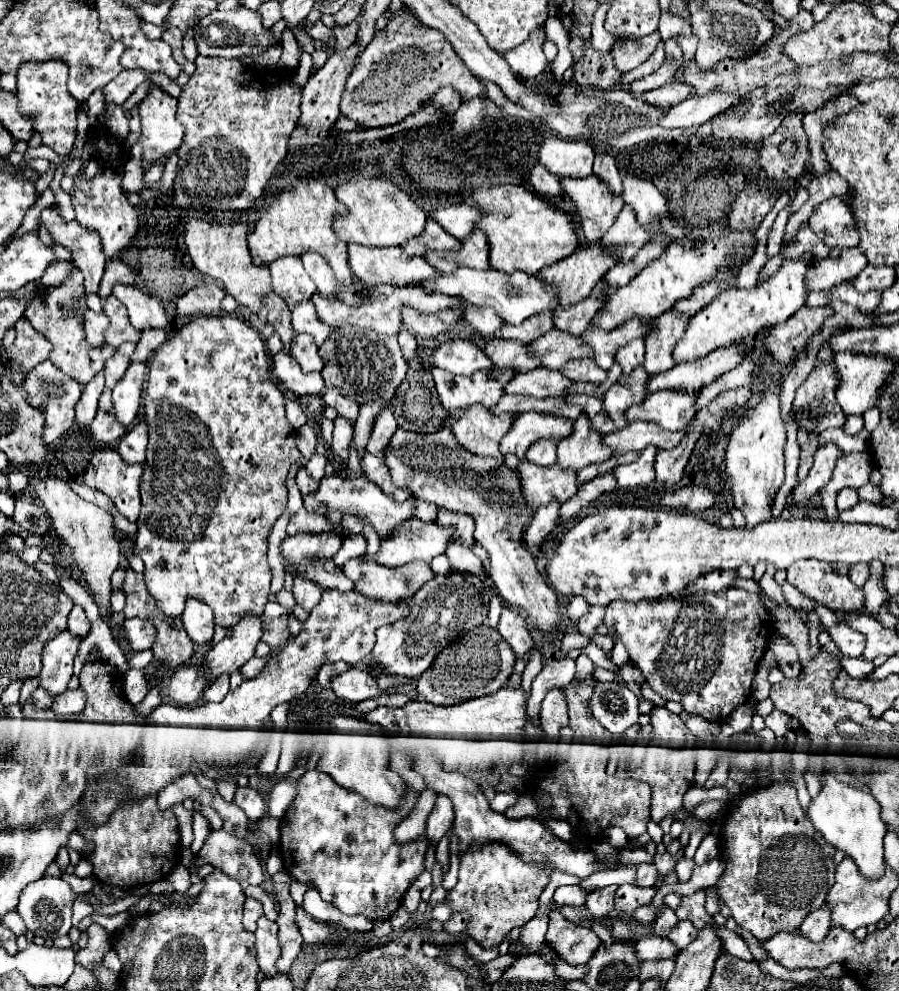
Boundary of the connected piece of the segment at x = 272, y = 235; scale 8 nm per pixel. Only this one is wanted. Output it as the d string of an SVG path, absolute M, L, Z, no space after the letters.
M310 181L308 185L300 183L294 189L282 191L278 197L274 197L272 205L262 211L258 223L254 225L254 231L248 233L248 245L254 263L268 265L282 255L300 255L304 249L312 249L324 255L340 283L350 283L352 271L348 267L346 243L332 229L332 219L338 211L346 211L346 207L338 203L334 191L328 185L322 185L318 181Z

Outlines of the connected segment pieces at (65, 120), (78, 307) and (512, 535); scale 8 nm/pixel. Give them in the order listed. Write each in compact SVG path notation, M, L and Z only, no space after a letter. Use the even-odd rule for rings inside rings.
M58 59L50 61L26 61L18 69L18 97L24 115L34 115L36 131L42 135L42 143L52 147L60 155L72 151L76 139L76 113L80 101L74 99L66 87L68 67Z
M74 267L66 281L58 287L44 287L38 283L28 283L22 291L14 295L14 299L26 299L26 295L32 295L32 301L28 303L24 317L52 343L50 351L50 361L64 371L68 377L76 379L80 385L86 385L96 373L104 369L106 359L114 355L114 347L104 345L104 347L90 347L84 339L84 311L86 307L86 291L84 291L84 277L78 267Z
M398 429L384 449L382 459L396 487L412 491L416 499L422 499L426 503L472 515L476 521L476 539L480 543L488 543L484 539L492 539L492 545L484 545L484 549L488 549L490 553L496 555L500 541L504 539L508 539L510 545L522 545L522 527L534 511L526 509L526 501L522 499L518 487L518 475L514 475L514 471L504 467L502 463L494 463L494 459L484 459L464 451L452 431L440 429L436 433L422 435ZM492 525L498 529L492 529Z

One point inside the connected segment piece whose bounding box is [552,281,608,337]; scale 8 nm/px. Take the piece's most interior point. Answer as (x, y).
(575, 319)

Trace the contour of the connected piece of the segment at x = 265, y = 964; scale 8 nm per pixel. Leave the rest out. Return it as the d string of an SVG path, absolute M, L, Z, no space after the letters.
M262 915L258 919L258 929L256 929L256 959L260 965L260 971L270 975L276 975L276 967L274 961L278 959L278 937L276 937L278 925L274 921L270 921L266 915Z

